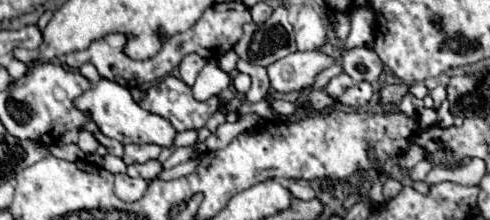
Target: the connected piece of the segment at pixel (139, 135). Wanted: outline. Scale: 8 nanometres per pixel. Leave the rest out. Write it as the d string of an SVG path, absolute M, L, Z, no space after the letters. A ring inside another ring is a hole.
M99 80L97 86L91 86L87 92L83 92L75 100L75 108L85 112L97 124L101 134L105 134L107 138L119 140L121 144L153 142L153 144L159 144L159 146L171 146L171 142L175 138L175 128L167 120L143 110L131 98L131 92L127 88L123 88L123 86L119 86L117 82L111 82L111 80Z

